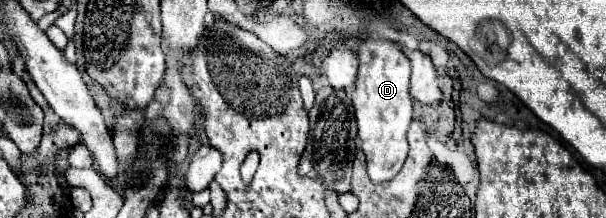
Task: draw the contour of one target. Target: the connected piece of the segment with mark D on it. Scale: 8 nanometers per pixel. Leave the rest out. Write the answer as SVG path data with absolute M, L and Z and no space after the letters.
M366 39L360 47L358 47L358 61L360 61L360 69L358 69L358 79L356 79L356 89L352 93L352 105L356 111L356 121L358 121L358 135L362 141L362 151L366 155L366 163L368 163L368 177L370 181L384 183L390 181L404 165L406 155L408 155L408 141L406 141L406 133L412 121L412 99L408 93L410 87L410 61L408 57L398 49L396 43L386 41L386 39Z

